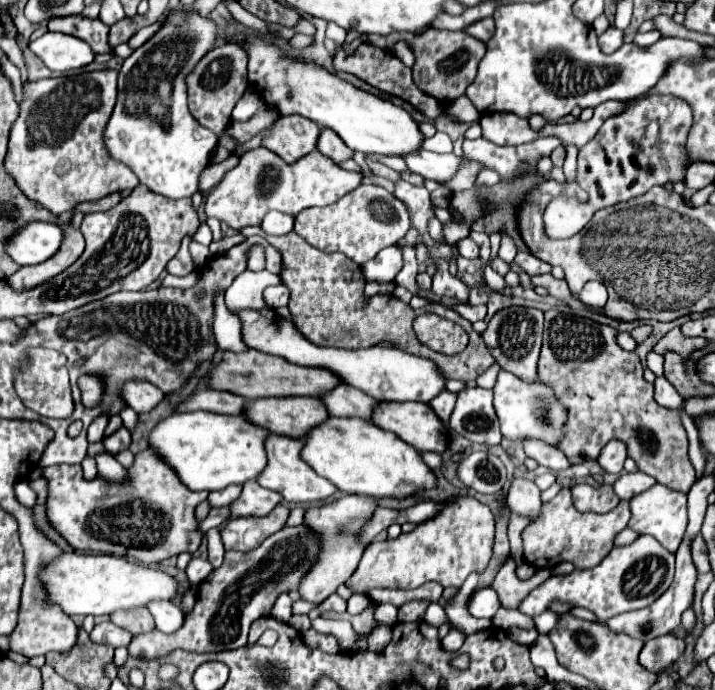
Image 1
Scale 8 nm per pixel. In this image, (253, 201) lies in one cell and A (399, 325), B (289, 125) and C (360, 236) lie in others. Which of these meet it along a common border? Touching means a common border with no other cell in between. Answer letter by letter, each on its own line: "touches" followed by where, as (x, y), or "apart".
A: touches (248, 226)
B: touches (282, 158)
C: touches (332, 202)

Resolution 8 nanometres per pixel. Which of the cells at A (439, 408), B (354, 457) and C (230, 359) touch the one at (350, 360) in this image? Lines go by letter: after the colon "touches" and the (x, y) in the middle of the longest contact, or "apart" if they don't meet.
A: touches (435, 396)
B: apart
C: touches (297, 364)

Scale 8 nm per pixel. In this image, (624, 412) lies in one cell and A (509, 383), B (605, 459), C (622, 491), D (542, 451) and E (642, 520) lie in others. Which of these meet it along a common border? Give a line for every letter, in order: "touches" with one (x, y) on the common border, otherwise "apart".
A: touches (561, 406)
B: touches (612, 440)
C: touches (649, 475)
D: touches (564, 454)
E: touches (671, 488)

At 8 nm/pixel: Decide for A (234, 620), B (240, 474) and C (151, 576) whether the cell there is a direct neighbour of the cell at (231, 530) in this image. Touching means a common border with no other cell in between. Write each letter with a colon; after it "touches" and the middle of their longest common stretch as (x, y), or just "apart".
A: touches (256, 546)
B: apart
C: apart

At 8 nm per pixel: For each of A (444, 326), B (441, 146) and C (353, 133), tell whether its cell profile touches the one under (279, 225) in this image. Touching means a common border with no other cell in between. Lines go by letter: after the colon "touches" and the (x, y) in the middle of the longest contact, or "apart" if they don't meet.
A: apart
B: apart
C: apart

